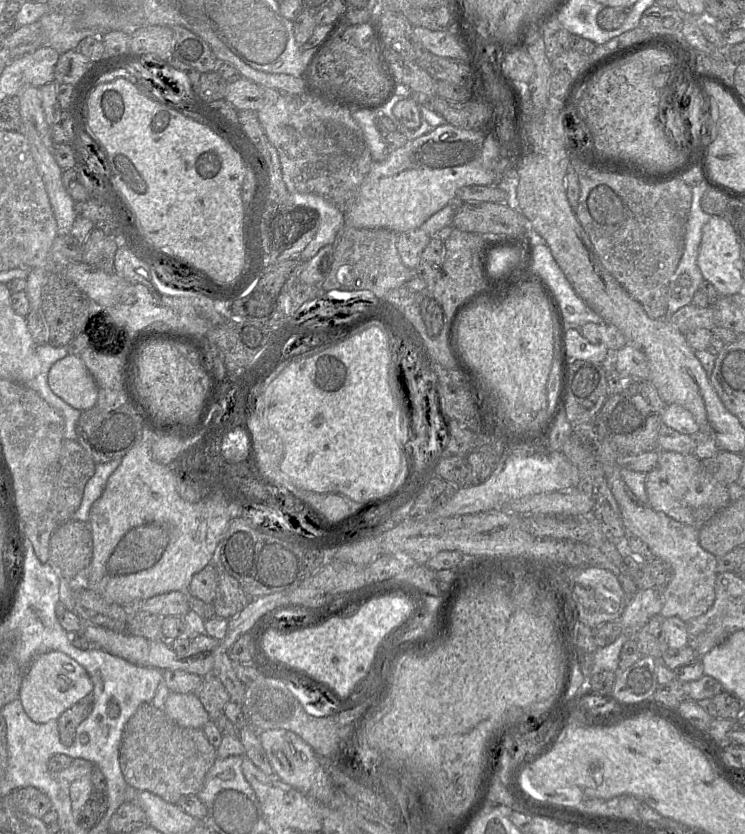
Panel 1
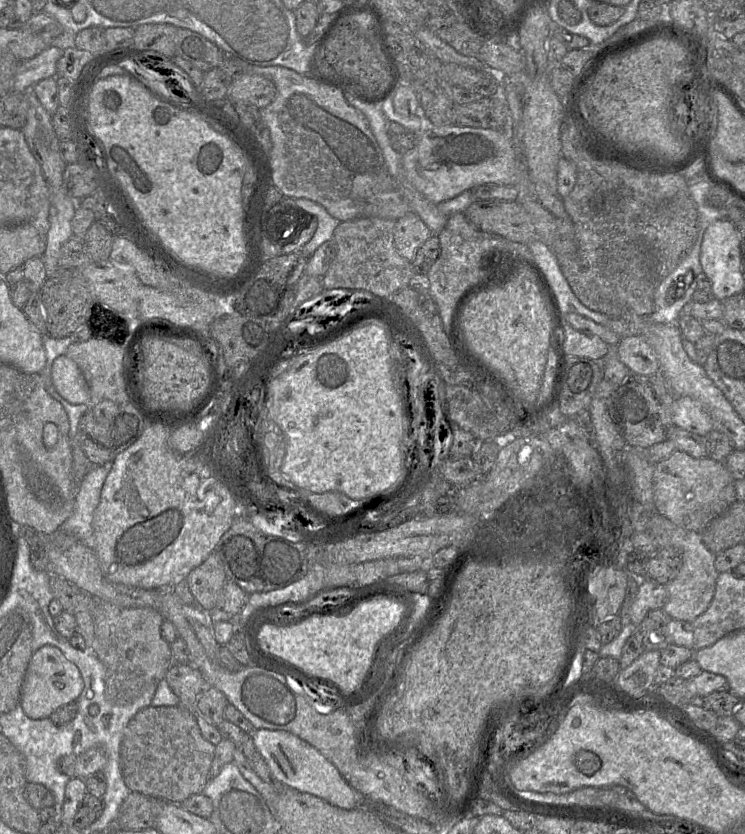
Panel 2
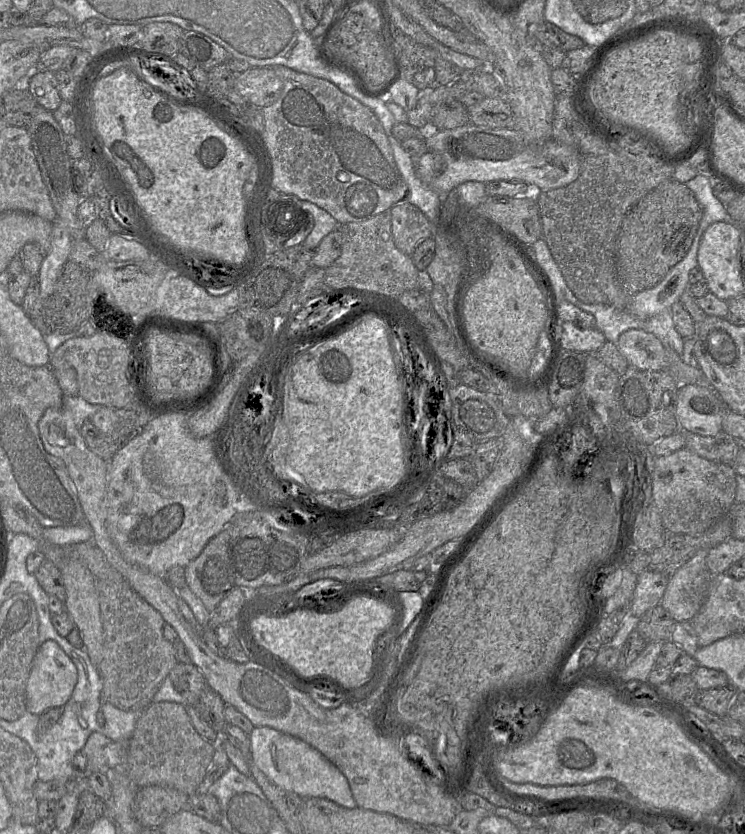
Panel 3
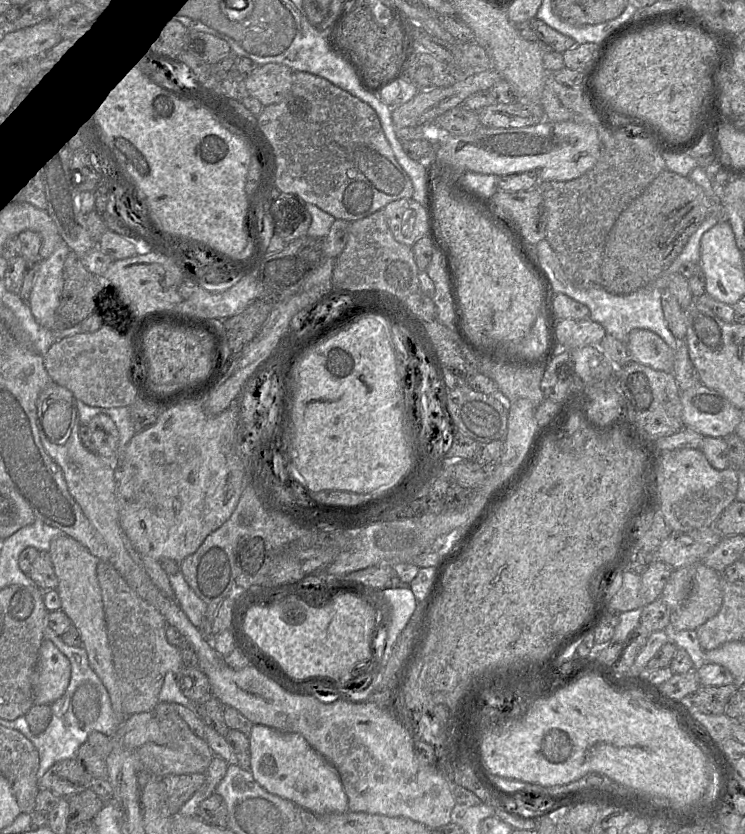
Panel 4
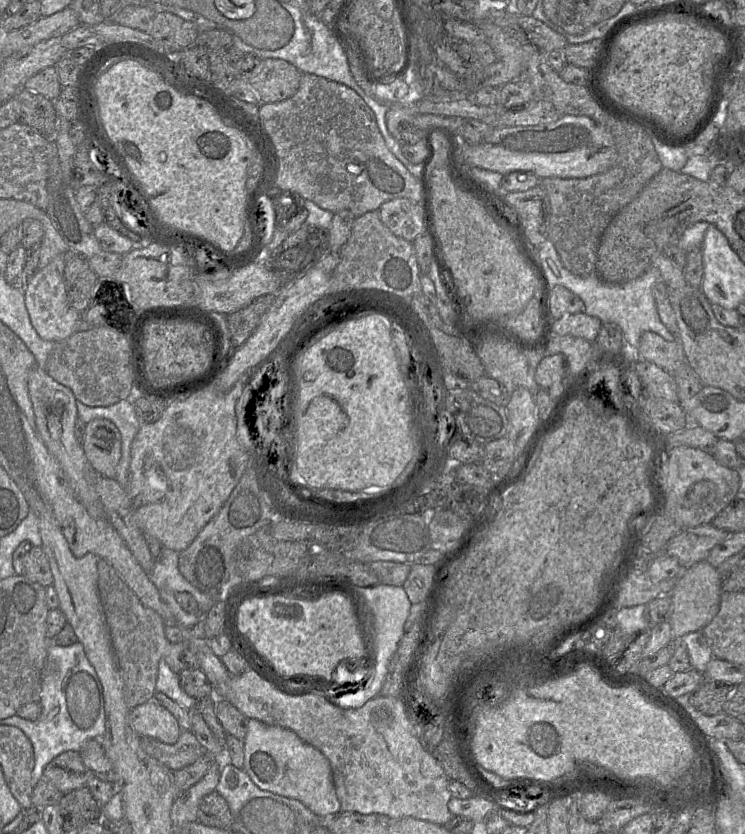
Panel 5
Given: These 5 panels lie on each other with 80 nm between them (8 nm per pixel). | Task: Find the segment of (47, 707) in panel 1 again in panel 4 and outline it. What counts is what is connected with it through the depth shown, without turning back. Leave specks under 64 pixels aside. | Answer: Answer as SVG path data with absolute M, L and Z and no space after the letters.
M44 640L33 676L34 704L51 705L65 693L71 677L69 659L50 640Z

